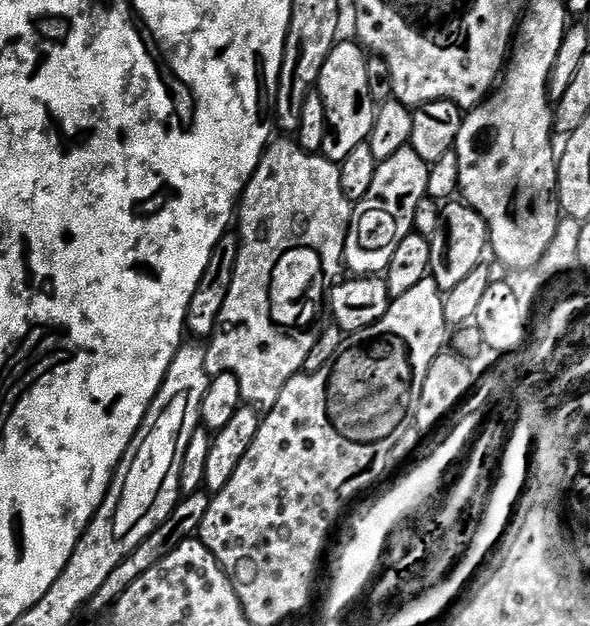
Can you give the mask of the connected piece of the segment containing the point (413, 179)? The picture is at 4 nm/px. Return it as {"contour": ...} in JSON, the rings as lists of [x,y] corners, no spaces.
{"contour":[[[407,147],[398,150],[396,154],[391,154],[391,158],[380,161],[375,170],[375,179],[371,181],[371,190],[367,190],[364,200],[358,200],[353,204],[353,217],[349,223],[349,233],[345,243],[345,263],[344,267],[349,268],[354,277],[358,276],[381,276],[391,266],[391,257],[395,254],[395,249],[403,238],[412,234],[413,223],[415,222],[415,210],[419,202],[426,199],[428,190],[428,176],[430,165],[415,154],[413,148]]]}

